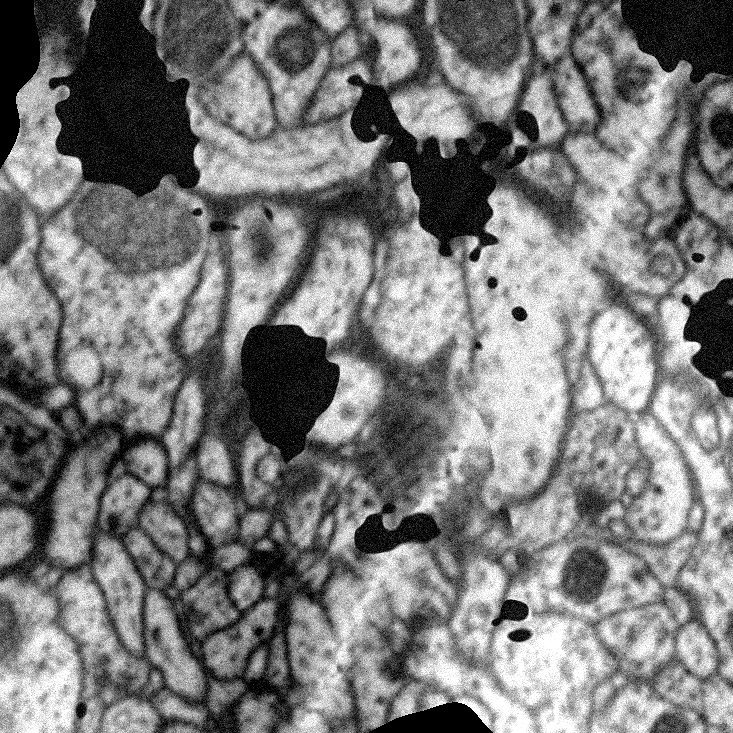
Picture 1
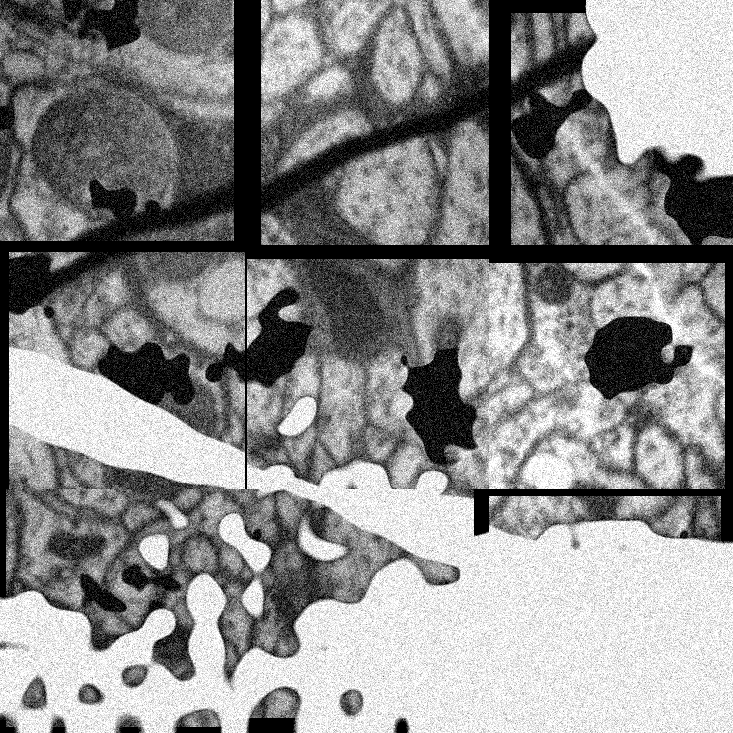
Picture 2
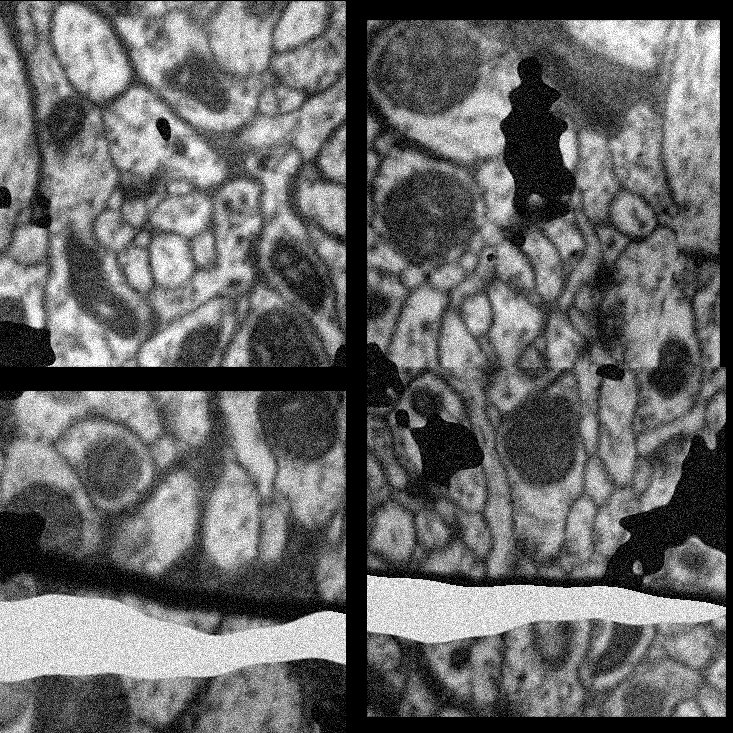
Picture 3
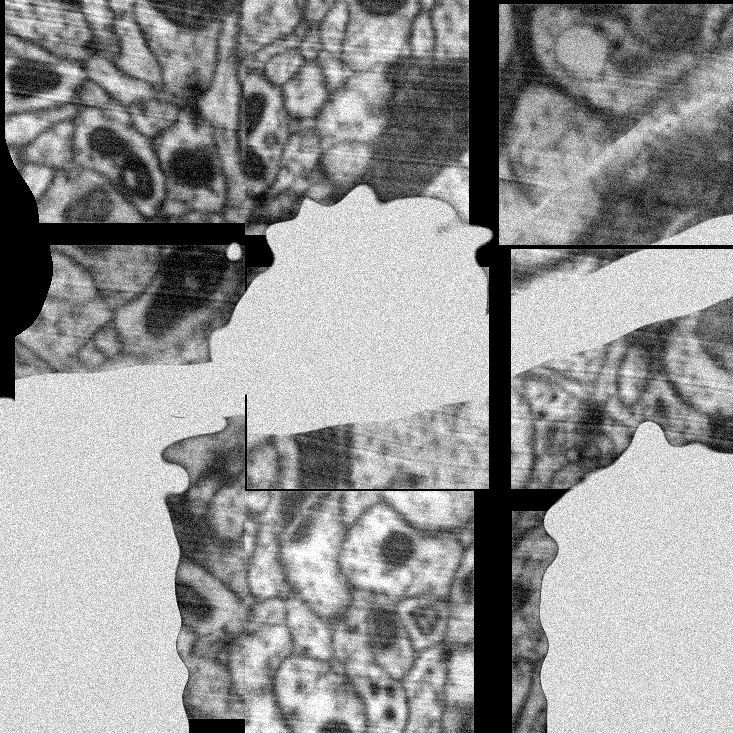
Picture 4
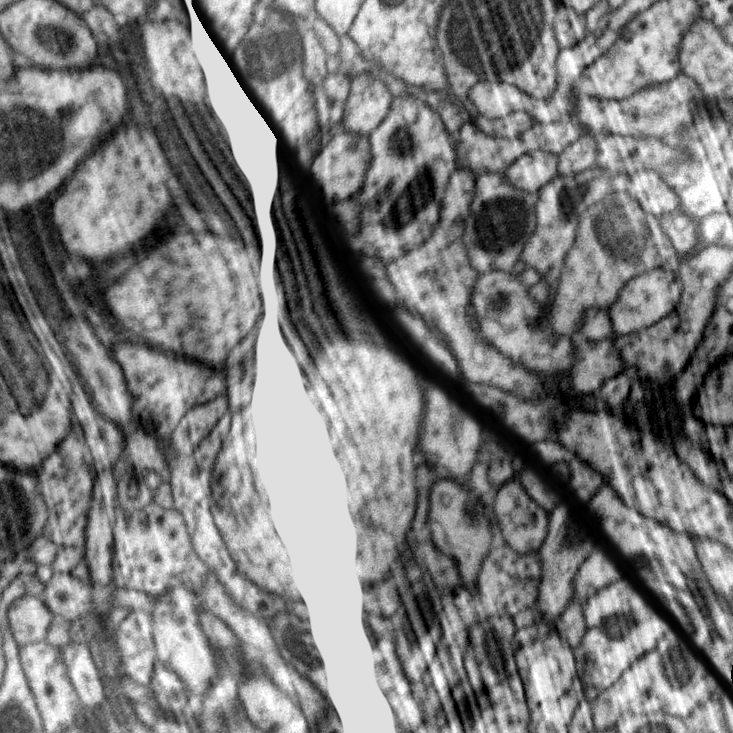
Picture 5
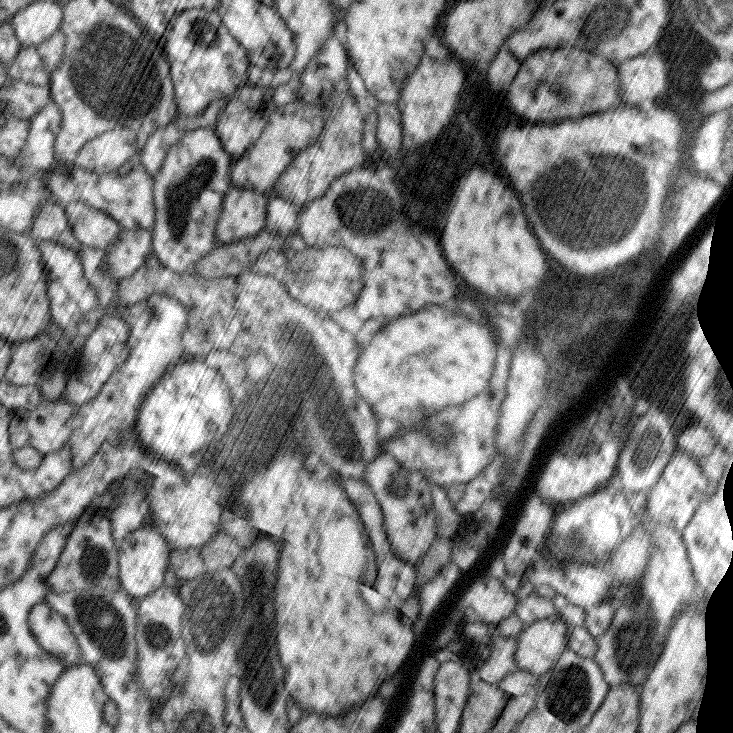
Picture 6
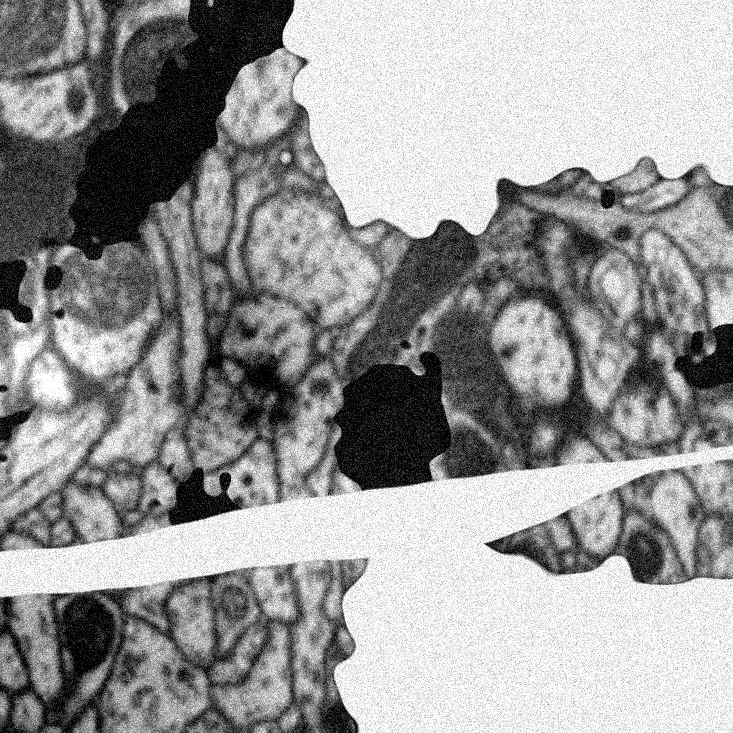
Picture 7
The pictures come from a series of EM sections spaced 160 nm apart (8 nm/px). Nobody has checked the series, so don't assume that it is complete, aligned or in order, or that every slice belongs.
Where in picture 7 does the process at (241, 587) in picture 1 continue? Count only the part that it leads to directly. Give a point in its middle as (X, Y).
(95, 523)

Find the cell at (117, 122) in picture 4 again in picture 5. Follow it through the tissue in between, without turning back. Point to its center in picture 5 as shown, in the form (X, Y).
(560, 203)

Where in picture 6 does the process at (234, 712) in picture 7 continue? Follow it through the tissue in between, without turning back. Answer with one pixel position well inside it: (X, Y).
(411, 725)

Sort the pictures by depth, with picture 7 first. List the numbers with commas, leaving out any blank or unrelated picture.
7, 6, 5, 4, 3, 2, 1

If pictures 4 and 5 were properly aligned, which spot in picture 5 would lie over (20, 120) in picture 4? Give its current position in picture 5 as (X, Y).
(684, 157)

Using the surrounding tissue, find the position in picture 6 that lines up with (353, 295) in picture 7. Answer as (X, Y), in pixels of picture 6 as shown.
(381, 391)

